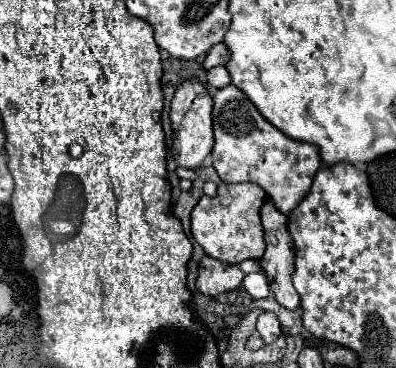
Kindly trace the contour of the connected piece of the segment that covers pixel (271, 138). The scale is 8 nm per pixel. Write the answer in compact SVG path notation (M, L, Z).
M227 85L213 97L213 129L215 147L213 167L223 183L257 183L277 203L275 207L289 215L311 189L317 169L323 165L319 147L295 141L273 127L235 85Z

